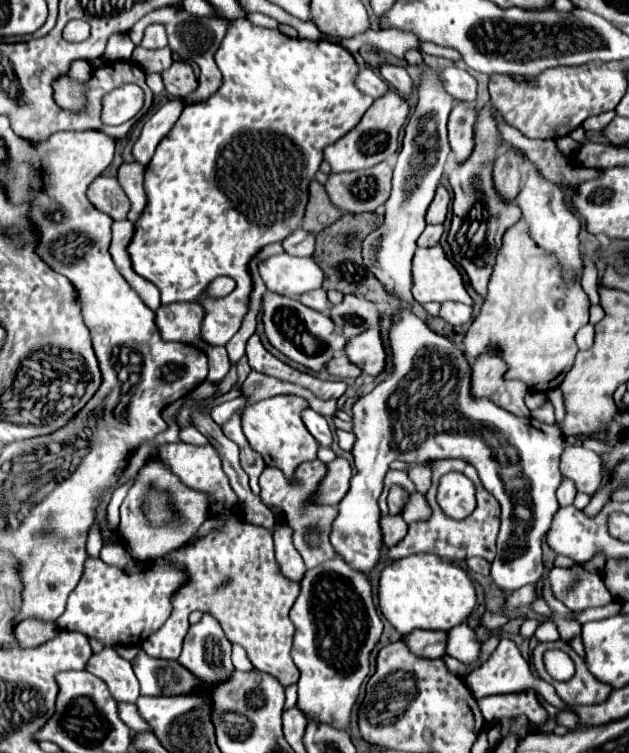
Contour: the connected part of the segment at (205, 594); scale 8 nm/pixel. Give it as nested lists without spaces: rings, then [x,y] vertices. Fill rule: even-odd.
[[[181,441],[167,443],[159,447],[157,461],[173,471],[183,485],[205,493],[209,515],[213,519],[223,519],[225,523],[221,529],[163,555],[173,565],[185,569],[191,579],[181,585],[181,593],[177,591],[173,595],[173,613],[165,625],[143,643],[143,651],[155,659],[177,659],[185,633],[189,631],[189,613],[203,611],[219,621],[231,643],[237,643],[247,651],[255,669],[273,675],[283,687],[293,685],[299,679],[299,673],[291,659],[295,627],[291,625],[289,609],[299,595],[299,583],[281,575],[273,553],[271,531],[243,521],[239,499],[231,489],[229,479],[221,469],[221,457],[211,443],[203,447]]]

